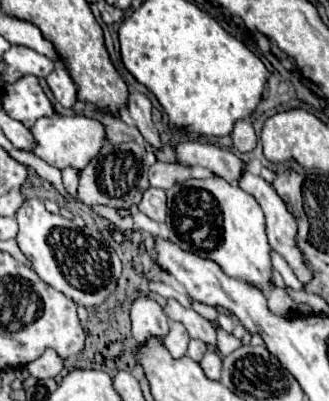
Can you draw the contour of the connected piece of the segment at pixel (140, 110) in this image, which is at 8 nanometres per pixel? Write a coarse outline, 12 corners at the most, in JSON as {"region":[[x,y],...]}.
{"region":[[129,92],[127,110],[145,140],[161,148],[151,122],[151,100]]}

